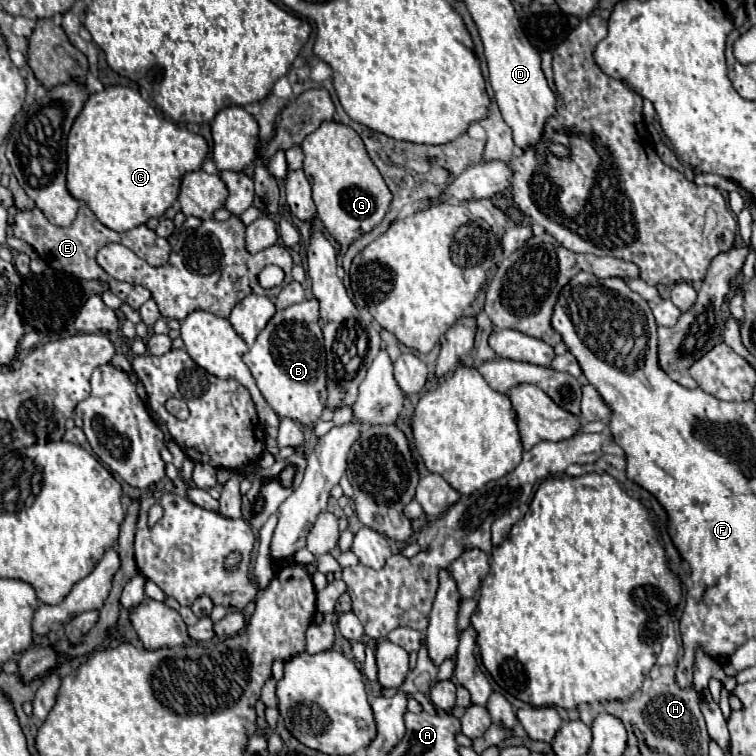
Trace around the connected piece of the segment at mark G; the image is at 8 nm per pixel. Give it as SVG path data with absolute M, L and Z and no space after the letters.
M333 121L323 123L303 141L301 149L305 157L303 173L313 187L313 201L319 219L339 245L349 247L383 221L391 203L391 193L377 167L369 161L361 137L347 125Z

